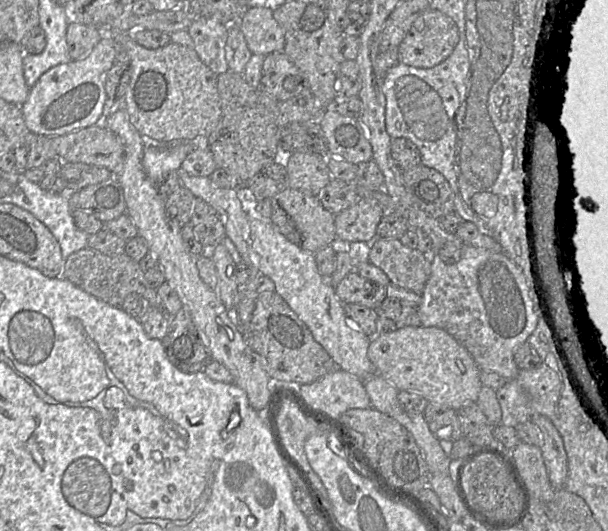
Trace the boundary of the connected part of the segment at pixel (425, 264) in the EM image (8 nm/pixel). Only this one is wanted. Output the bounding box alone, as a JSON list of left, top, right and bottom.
[369,238,431,295]

